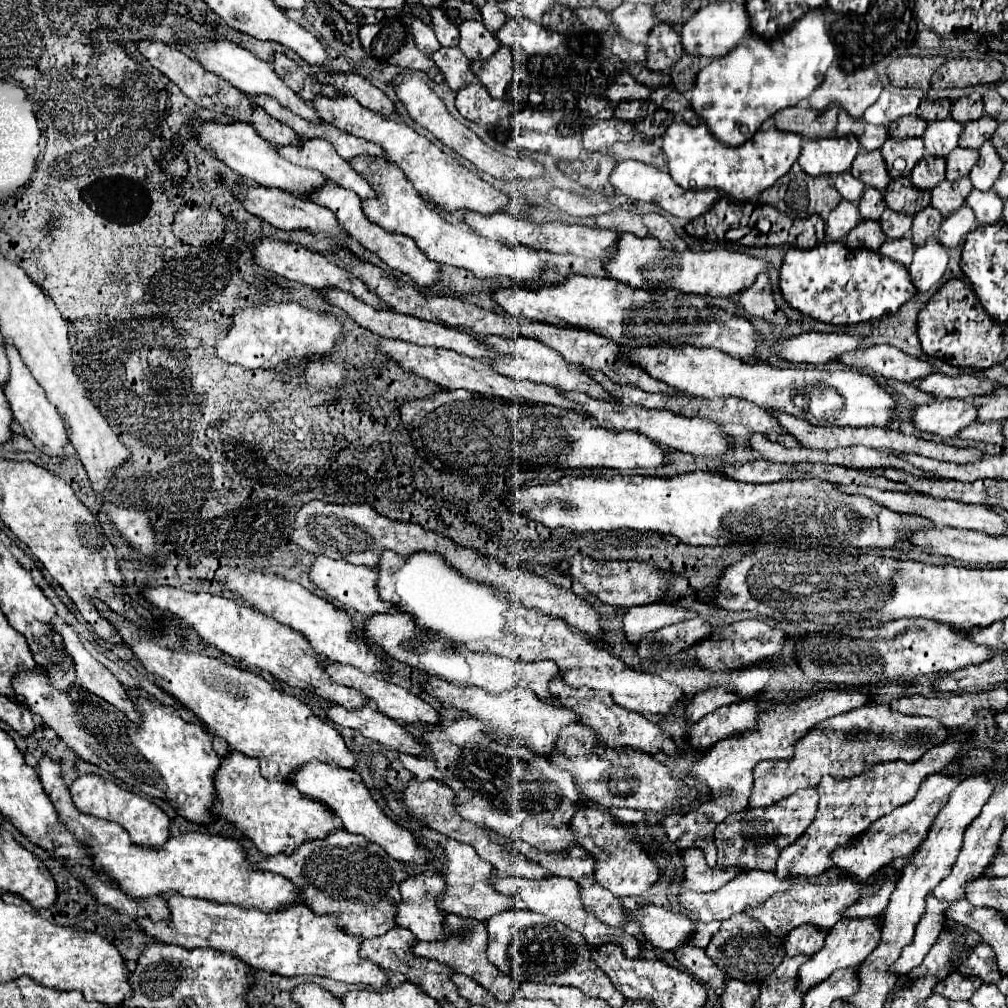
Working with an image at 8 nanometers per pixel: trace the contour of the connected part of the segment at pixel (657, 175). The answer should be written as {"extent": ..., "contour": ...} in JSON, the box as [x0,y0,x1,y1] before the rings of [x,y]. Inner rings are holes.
{"extent":[611,160,721,220],"contour":[[[623,160],[623,162],[619,162],[615,166],[615,170],[611,172],[611,184],[619,192],[623,192],[625,196],[629,196],[633,200],[659,204],[671,216],[685,218],[685,220],[693,220],[693,218],[705,214],[713,206],[713,202],[721,196],[721,192],[717,192],[717,190],[683,190],[681,186],[677,186],[673,182],[669,172],[659,170],[655,166],[649,166],[649,164],[643,164],[643,162],[637,162],[637,160]]]}

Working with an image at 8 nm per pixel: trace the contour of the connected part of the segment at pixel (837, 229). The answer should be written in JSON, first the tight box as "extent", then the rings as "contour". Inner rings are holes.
{"extent":[825,200,859,240],"contour":[[[841,200],[829,214],[829,218],[825,220],[825,236],[829,240],[843,240],[849,230],[853,226],[857,226],[859,222],[859,214],[857,214],[857,204],[853,202],[845,202]]]}

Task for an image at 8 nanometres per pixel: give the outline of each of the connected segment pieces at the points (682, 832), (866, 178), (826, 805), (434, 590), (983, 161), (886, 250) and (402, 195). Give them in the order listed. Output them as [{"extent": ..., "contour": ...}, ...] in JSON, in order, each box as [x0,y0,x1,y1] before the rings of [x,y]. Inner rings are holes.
[{"extent":[663,690,873,866],"contour":[[[821,690],[813,696],[801,698],[791,704],[779,704],[777,708],[765,710],[765,714],[759,716],[759,728],[753,732],[745,732],[743,736],[735,736],[729,740],[717,742],[711,752],[705,752],[693,766],[687,770],[697,782],[701,782],[707,792],[711,794],[707,800],[701,802],[697,808],[689,808],[685,814],[669,814],[663,822],[663,830],[667,836],[667,842],[683,848],[699,848],[705,852],[707,864],[715,866],[717,860],[717,846],[713,842],[713,830],[715,826],[741,810],[747,808],[747,800],[753,788],[753,766],[763,760],[789,760],[795,754],[795,744],[801,740],[809,730],[813,730],[815,724],[821,720],[827,720],[835,714],[845,714],[849,710],[861,708],[873,700],[871,694],[859,692],[859,690]]]},{"extent":[851,150,891,190],"contour":[[[879,150],[857,154],[857,158],[853,160],[853,166],[851,166],[851,172],[865,186],[873,186],[877,190],[885,190],[887,184],[891,182],[889,172],[885,170],[885,162],[883,162]]]},{"extent":[775,732,969,878],"contour":[[[965,732],[953,734],[945,742],[937,744],[927,754],[923,754],[923,758],[915,764],[907,764],[907,762],[877,764],[849,780],[835,780],[833,776],[825,776],[821,780],[821,784],[817,786],[819,802],[815,820],[811,822],[811,826],[805,830],[805,834],[795,844],[781,850],[775,874],[781,874],[781,878],[789,878],[789,874],[813,878],[813,876],[829,870],[829,866],[831,866],[829,852],[831,850],[851,844],[877,818],[885,816],[887,812],[895,810],[897,806],[907,804],[909,800],[913,800],[913,796],[917,794],[923,780],[931,772],[943,770],[947,764],[955,762],[955,758],[959,756],[959,752],[967,740],[969,740],[969,736],[965,736]]]},{"extent":[375,550,681,714],"contour":[[[391,550],[381,552],[379,556],[379,564],[375,566],[379,578],[377,578],[377,592],[379,596],[393,604],[399,612],[411,614],[415,620],[417,628],[429,630],[439,634],[441,638],[445,638],[447,642],[451,642],[451,648],[467,648],[471,652],[481,652],[481,654],[493,654],[493,656],[503,656],[503,658],[511,658],[511,660],[523,660],[523,662],[539,662],[539,660],[553,660],[559,666],[559,674],[561,678],[569,678],[567,684],[571,688],[581,688],[587,686],[591,690],[607,690],[615,704],[619,704],[621,708],[639,712],[639,714],[663,714],[671,708],[671,704],[675,704],[681,698],[681,690],[663,680],[657,674],[649,674],[649,672],[641,672],[641,670],[633,670],[629,668],[623,660],[615,658],[613,654],[605,652],[605,650],[597,650],[591,646],[591,638],[587,638],[585,634],[573,632],[569,628],[569,624],[557,616],[547,616],[541,614],[537,610],[529,610],[519,602],[509,600],[503,592],[495,590],[489,584],[479,584],[475,580],[469,580],[465,576],[461,576],[455,568],[451,568],[439,554],[429,554],[429,552],[419,552],[413,554],[409,558],[401,558]]]},{"extent":[969,140,1003,190],"contour":[[[991,140],[985,142],[979,148],[979,152],[981,152],[981,158],[973,166],[973,170],[969,172],[969,178],[973,182],[973,188],[977,188],[977,190],[991,190],[993,182],[997,180],[997,176],[1001,172],[1003,160],[997,154],[997,150],[993,150],[993,142]]]},{"extent":[879,236,915,266],"contour":[[[909,236],[897,238],[897,240],[887,240],[887,242],[881,246],[881,250],[879,250],[879,254],[887,256],[887,258],[891,258],[891,260],[897,260],[897,262],[901,262],[903,266],[909,266],[909,264],[911,264],[913,252],[915,252],[915,244],[913,244],[913,240],[911,240]]]},{"extent":[351,156,543,282],"contour":[[[359,156],[359,158],[353,158],[351,160],[351,166],[371,184],[371,188],[377,192],[377,198],[373,200],[367,200],[363,202],[363,212],[365,216],[379,224],[383,230],[387,232],[393,232],[393,234],[403,234],[403,236],[409,236],[415,240],[417,248],[421,248],[421,252],[425,252],[431,260],[435,262],[441,262],[441,264],[449,264],[449,266],[457,266],[457,268],[465,268],[469,272],[473,272],[477,278],[485,280],[485,278],[499,278],[499,276],[507,276],[511,278],[513,282],[535,282],[543,276],[543,262],[539,258],[539,252],[535,248],[529,248],[529,246],[505,246],[501,242],[493,242],[493,240],[487,240],[471,230],[461,230],[457,228],[455,224],[449,224],[435,208],[431,208],[419,194],[417,190],[413,188],[413,184],[403,176],[403,170],[397,168],[393,162],[387,162],[387,160],[381,160],[381,158],[369,158],[365,160],[365,156]]]}]

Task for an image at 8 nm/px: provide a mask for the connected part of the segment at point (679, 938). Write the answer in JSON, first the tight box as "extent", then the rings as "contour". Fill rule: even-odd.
{"extent":[627,906,695,950],"contour":[[[641,906],[637,910],[627,910],[627,914],[639,920],[645,940],[663,950],[675,950],[683,946],[695,930],[695,922],[689,916],[657,906]]]}

